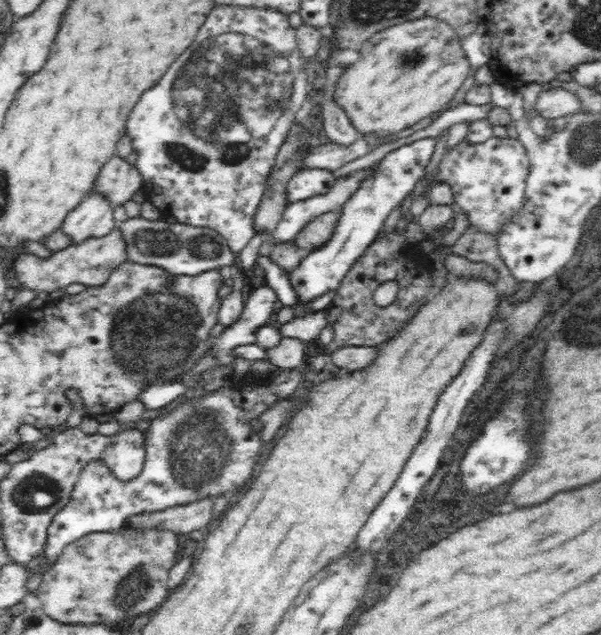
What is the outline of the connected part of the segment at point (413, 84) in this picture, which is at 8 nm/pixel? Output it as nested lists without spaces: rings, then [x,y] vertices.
[[[419,17],[377,31],[363,43],[359,58],[348,65],[335,87],[335,102],[345,108],[359,135],[377,132],[389,137],[411,127],[445,106],[468,76],[469,58],[461,49],[461,36],[437,17]]]

